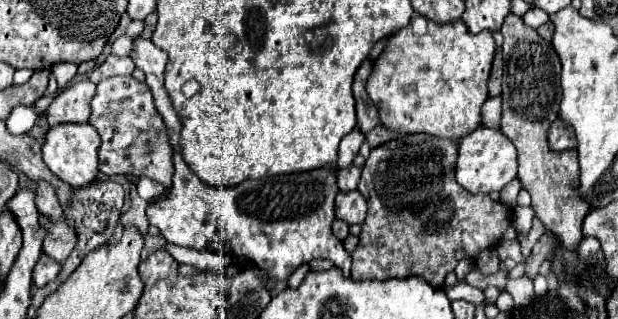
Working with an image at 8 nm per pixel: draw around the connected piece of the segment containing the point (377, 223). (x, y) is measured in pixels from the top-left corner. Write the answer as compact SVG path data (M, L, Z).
M402 134L376 148L372 148L358 190L368 200L368 216L362 224L360 244L352 252L354 280L386 280L422 276L430 286L442 286L448 272L452 272L460 258L478 254L490 246L498 246L504 230L512 224L514 212L492 200L488 194L470 194L454 178L458 146L454 140L440 140L430 134Z

